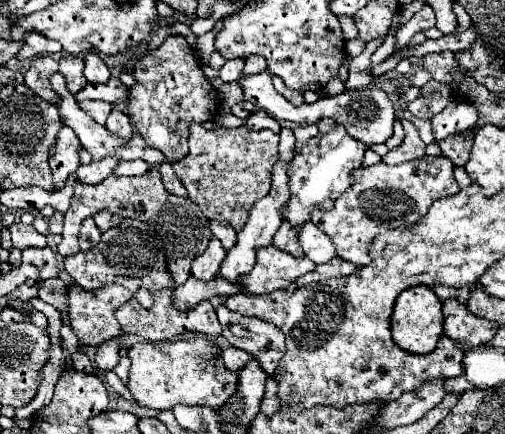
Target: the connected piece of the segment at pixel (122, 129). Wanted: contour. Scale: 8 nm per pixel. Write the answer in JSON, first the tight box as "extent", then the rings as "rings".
{"extent":[105,110,133,140],"rings":[[[113,110],[113,112],[109,114],[105,128],[107,128],[111,134],[123,138],[123,140],[131,140],[131,136],[133,136],[133,128],[131,128],[129,116],[127,116],[125,112],[119,112],[119,110]]]}

